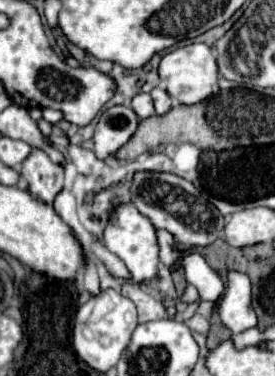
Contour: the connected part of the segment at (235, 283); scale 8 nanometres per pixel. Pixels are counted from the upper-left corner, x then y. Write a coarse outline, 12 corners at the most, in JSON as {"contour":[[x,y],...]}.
{"contour":[[227,271],[217,301],[221,323],[231,333],[257,327],[251,281]]}

